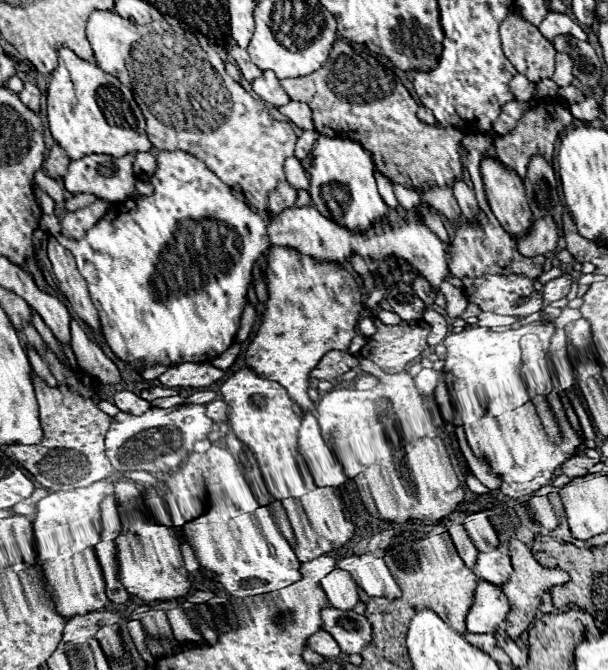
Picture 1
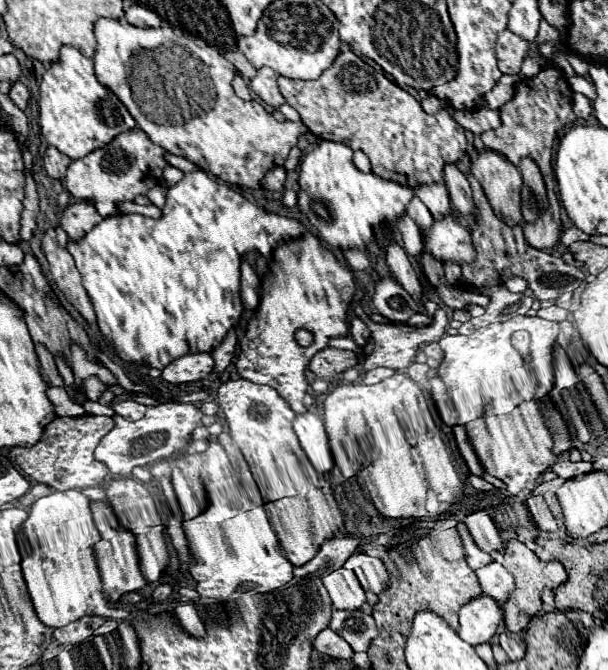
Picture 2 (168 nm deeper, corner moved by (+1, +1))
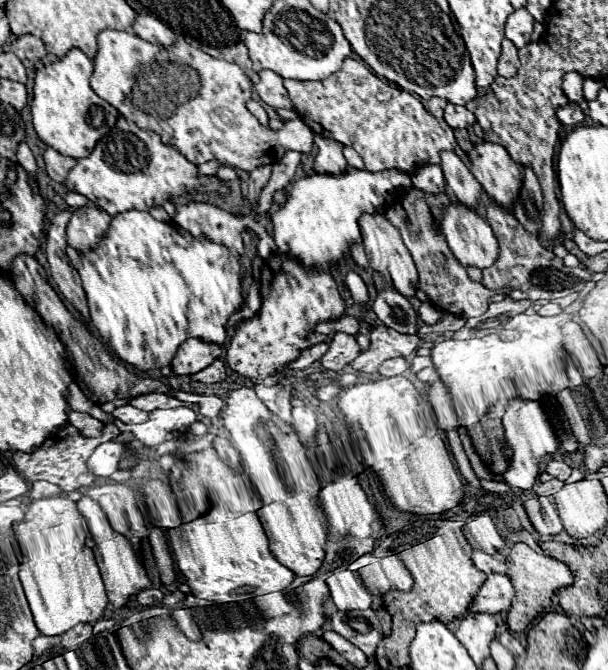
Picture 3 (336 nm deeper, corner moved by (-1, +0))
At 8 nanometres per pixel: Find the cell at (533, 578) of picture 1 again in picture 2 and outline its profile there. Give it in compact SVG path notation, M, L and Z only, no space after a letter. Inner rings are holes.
M511 539L505 545L503 557L505 557L505 561L503 561L505 569L515 577L515 591L505 601L505 613L503 613L505 615L505 625L511 633L519 633L539 613L539 609L541 609L541 591L545 587L555 589L555 587L563 585L567 581L567 573L565 573L563 565L559 561L541 561L527 545L523 545L517 539Z

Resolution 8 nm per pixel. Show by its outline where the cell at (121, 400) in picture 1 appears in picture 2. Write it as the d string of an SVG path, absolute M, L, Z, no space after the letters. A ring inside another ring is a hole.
M121 401L121 403L115 403L111 405L113 411L125 419L131 419L131 421L137 421L145 415L145 405L139 405L135 401Z

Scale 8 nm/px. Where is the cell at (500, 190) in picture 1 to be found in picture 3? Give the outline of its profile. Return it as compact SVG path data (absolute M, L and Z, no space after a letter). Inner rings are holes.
M481 142L469 152L471 174L483 186L483 190L507 212L513 210L513 202L519 196L523 184L521 166L515 164L509 152L501 144Z

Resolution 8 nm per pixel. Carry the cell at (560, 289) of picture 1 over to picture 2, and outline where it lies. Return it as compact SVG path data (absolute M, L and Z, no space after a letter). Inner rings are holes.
M469 173L467 175L471 189L473 189L473 197L475 197L475 205L477 205L477 221L473 227L473 245L477 249L477 259L469 265L463 265L463 277L467 283L475 285L475 287L491 287L491 284L503 283L507 281L507 277L523 277L529 285L529 289L533 291L533 297L539 301L555 301L561 293L565 291L575 291L581 281L585 281L585 273L575 267L575 265L567 265L561 257L555 257L551 253L545 253L541 249L531 247L525 241L523 235L523 227L521 225L505 225L491 209L481 183Z

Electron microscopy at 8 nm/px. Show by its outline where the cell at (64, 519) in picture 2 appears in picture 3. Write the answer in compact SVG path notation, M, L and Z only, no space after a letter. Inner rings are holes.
M53 496L53 498L41 498L29 504L25 520L15 526L15 538L19 542L21 550L21 564L19 564L19 578L25 588L31 612L35 616L35 624L41 634L45 636L57 636L67 632L79 622L97 622L103 618L103 612L107 608L107 596L105 586L101 580L101 574L97 572L97 564L93 558L93 536L85 524L85 518L77 510L77 502L69 500L67 496Z

